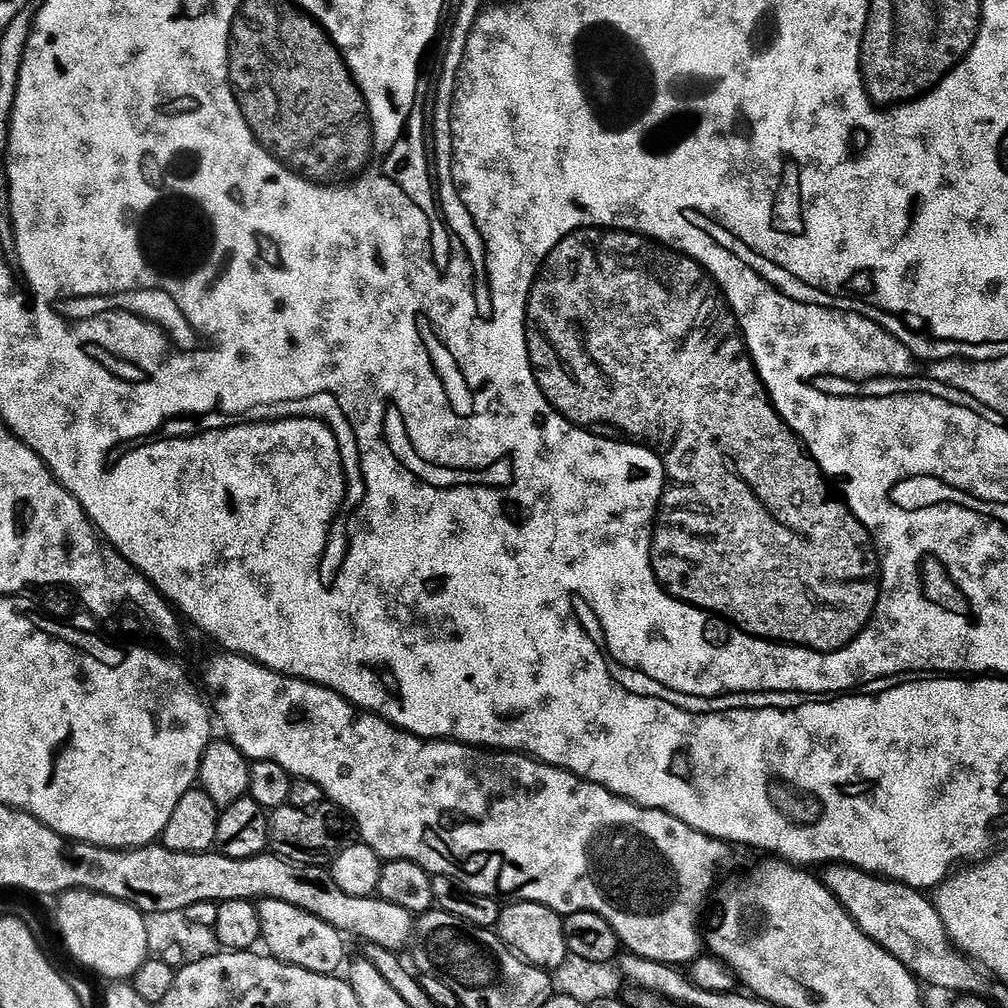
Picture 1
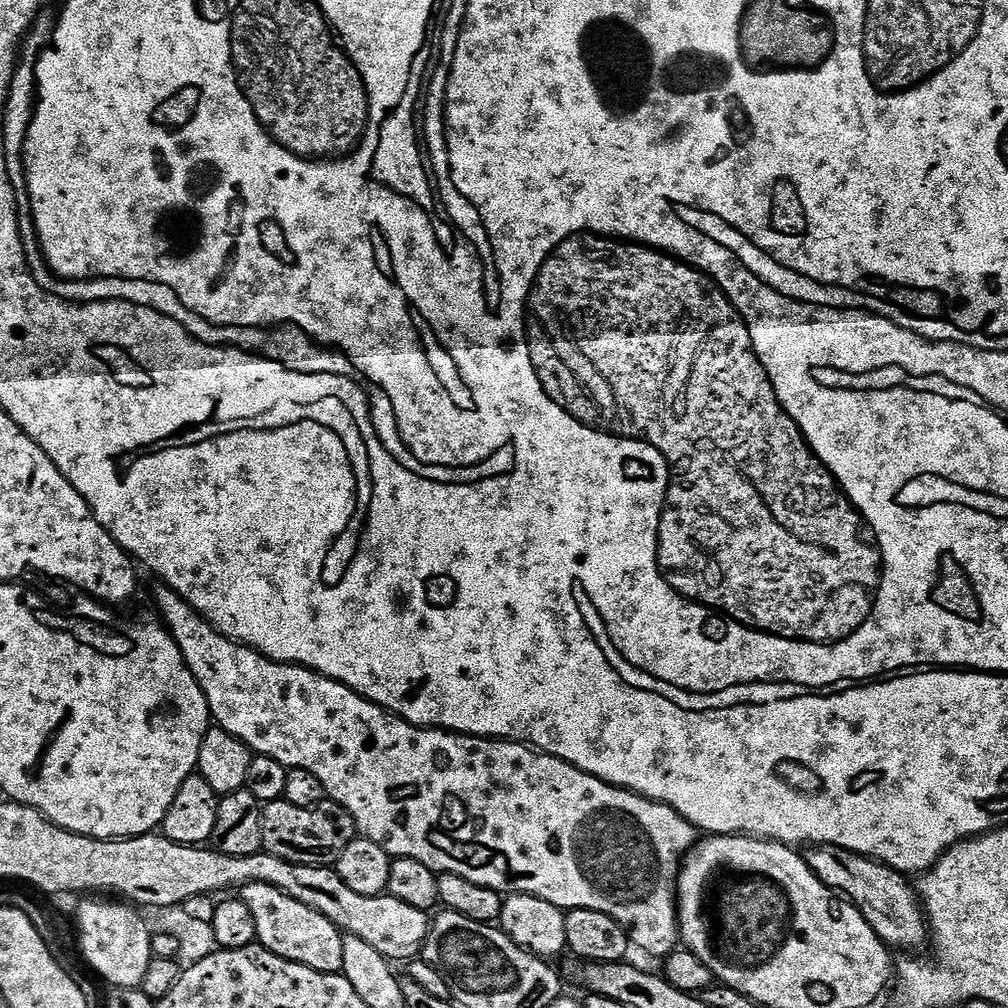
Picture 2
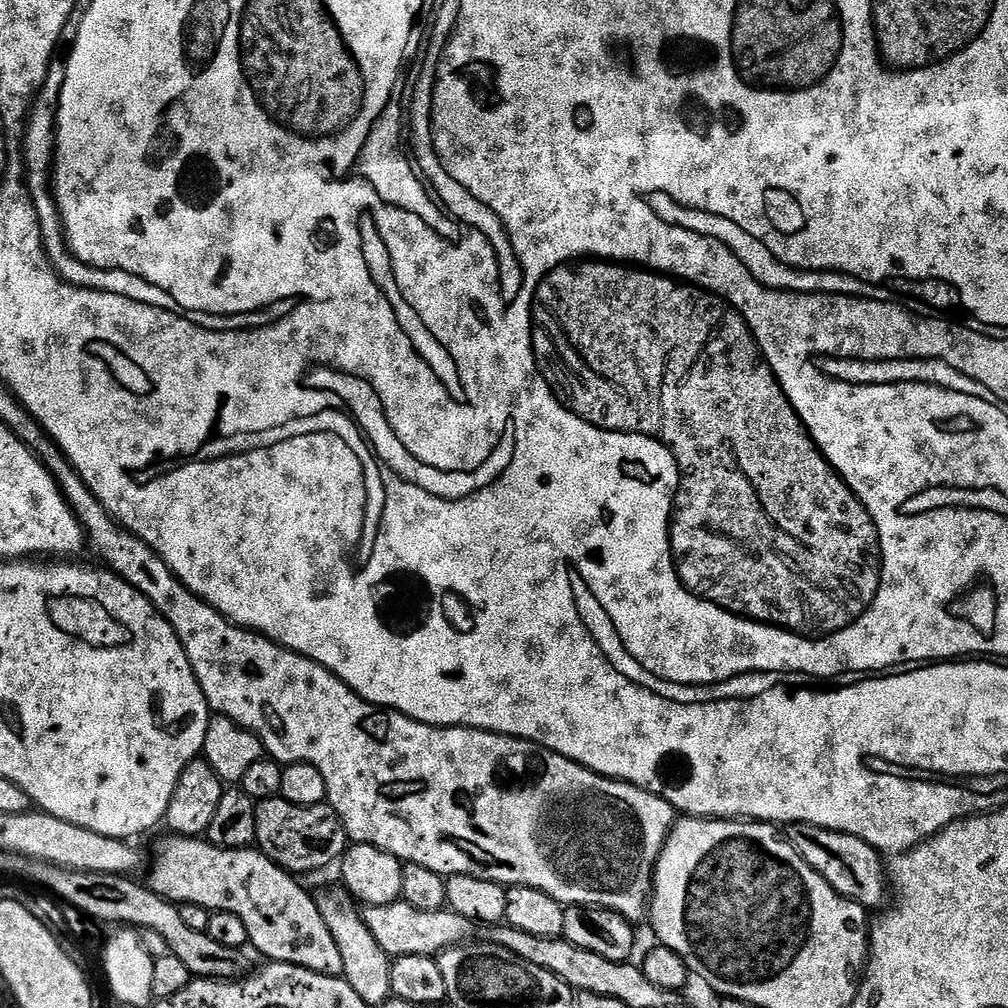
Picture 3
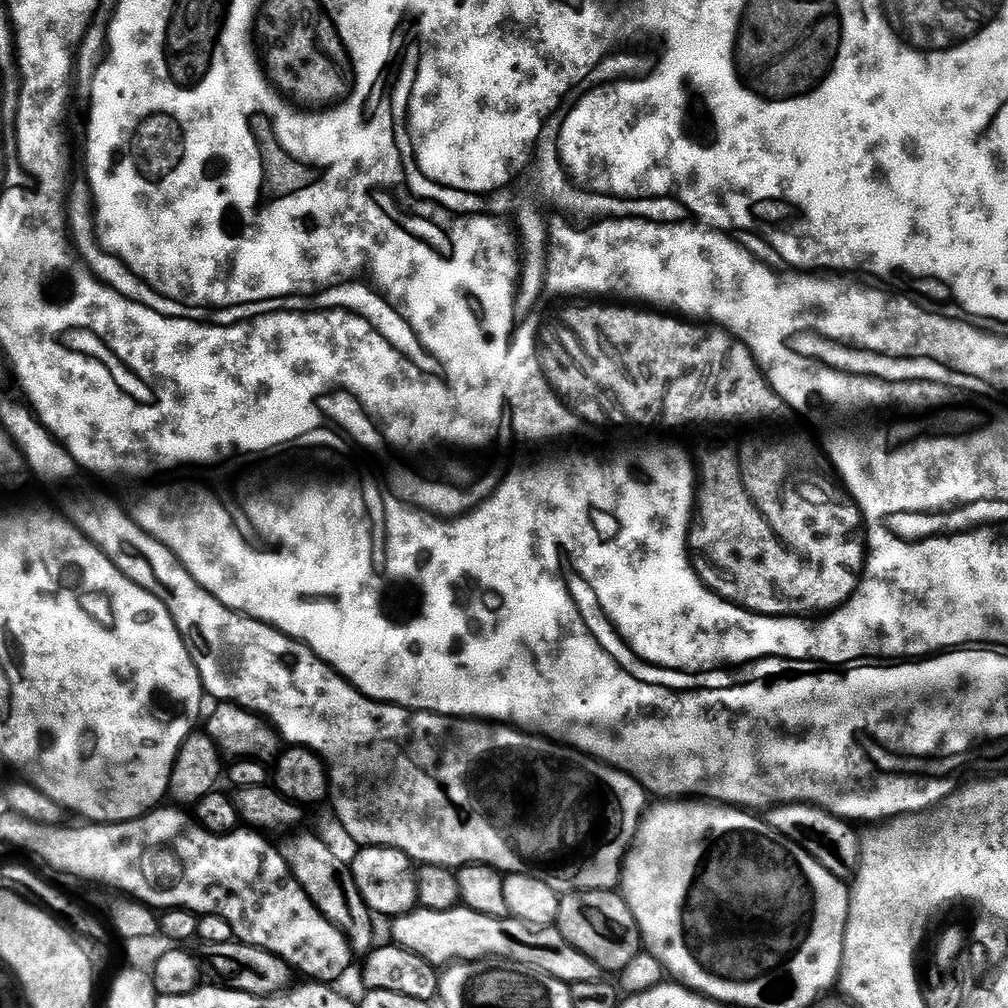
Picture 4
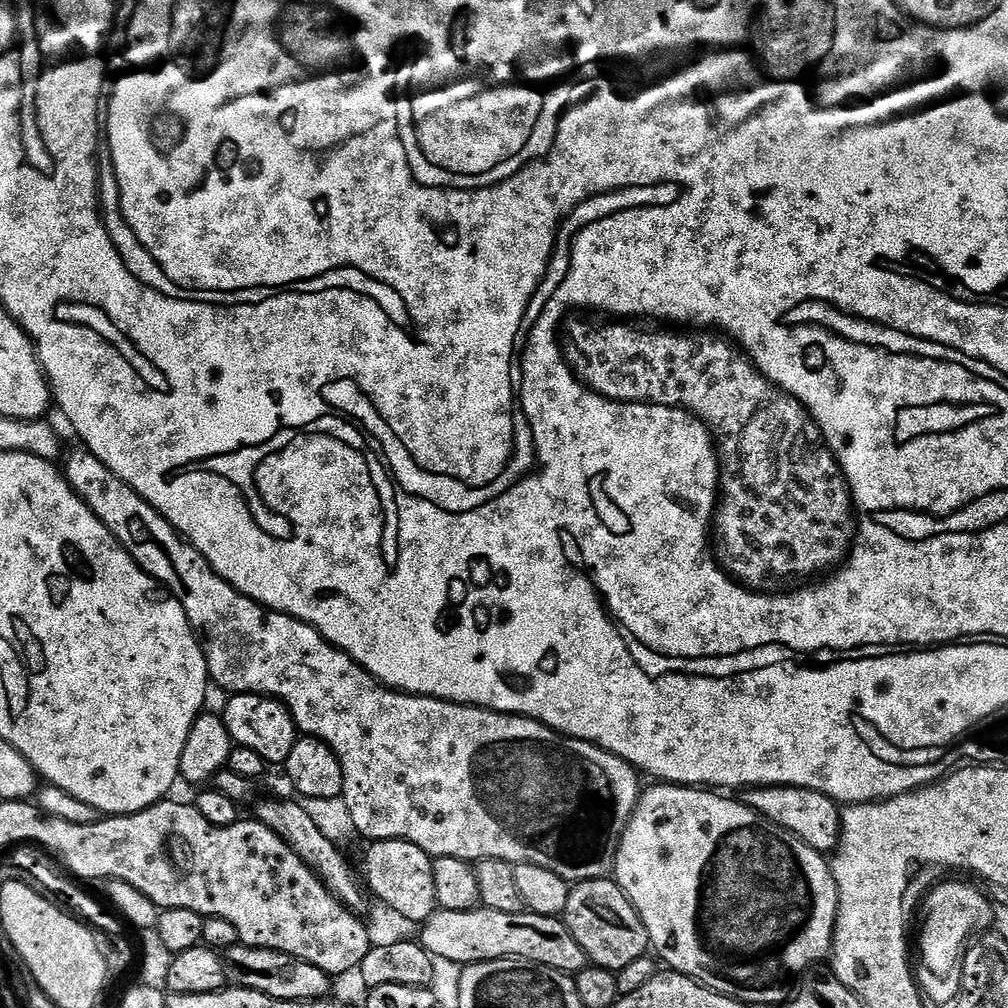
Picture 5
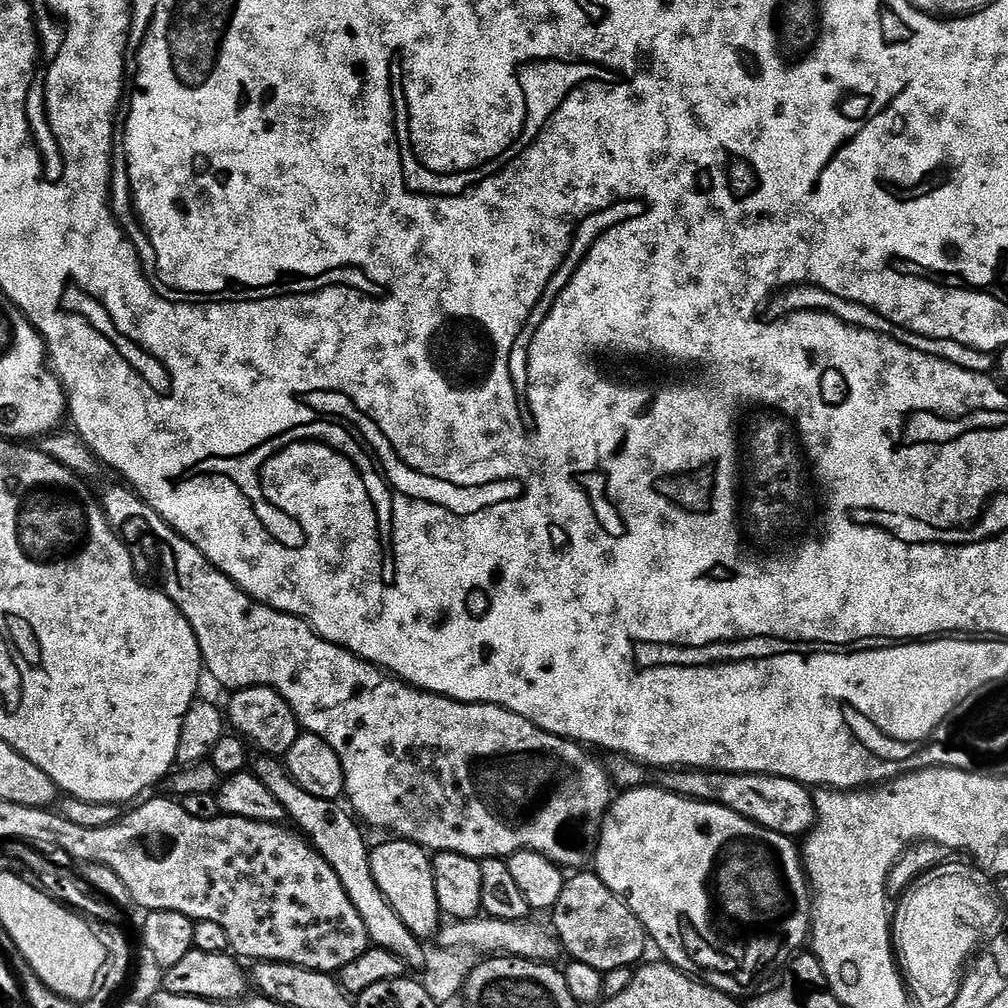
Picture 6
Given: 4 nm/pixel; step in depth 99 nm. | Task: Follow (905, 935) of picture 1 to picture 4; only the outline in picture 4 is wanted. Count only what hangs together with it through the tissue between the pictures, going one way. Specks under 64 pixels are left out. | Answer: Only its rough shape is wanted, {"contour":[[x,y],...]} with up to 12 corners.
{"contour":[[778,804],[772,829],[834,878],[856,879],[861,833],[814,804]]}

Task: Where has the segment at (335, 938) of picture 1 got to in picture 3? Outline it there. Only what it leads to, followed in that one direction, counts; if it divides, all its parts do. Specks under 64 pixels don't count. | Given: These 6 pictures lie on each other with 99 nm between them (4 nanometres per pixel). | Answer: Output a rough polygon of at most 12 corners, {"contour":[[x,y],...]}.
{"contour":[[165,835],[146,883],[242,918],[268,962],[343,977],[297,877],[265,852]]}

